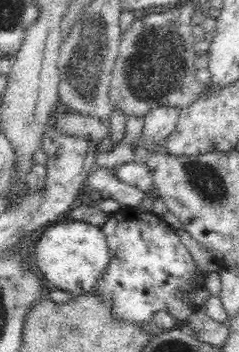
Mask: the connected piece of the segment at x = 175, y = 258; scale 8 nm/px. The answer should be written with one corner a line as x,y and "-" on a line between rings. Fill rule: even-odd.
121,206
118,211
109,214
99,228
105,237
110,259
90,294
99,295
109,303
112,320
126,324
141,324
152,321
154,313
162,310
171,313
176,321
188,320
198,306
196,293
204,287
206,274
194,262
188,248
182,244
172,221
137,206

